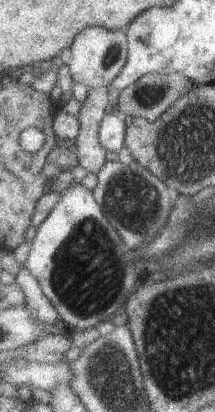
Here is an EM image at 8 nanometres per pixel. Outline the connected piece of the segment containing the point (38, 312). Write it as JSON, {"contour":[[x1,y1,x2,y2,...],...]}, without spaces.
{"contour":[[27,262,23,263,20,273,16,275,16,283,18,283,24,294,26,302,32,309,32,315,42,323,42,325,52,325,59,319,59,313,55,309,52,301,44,294,38,280,27,267]]}

